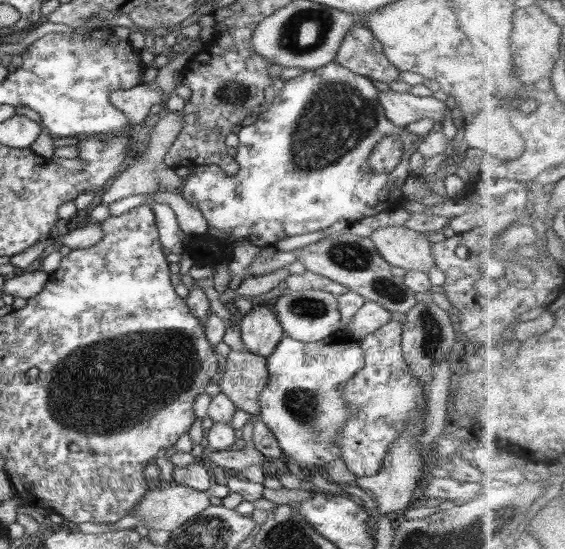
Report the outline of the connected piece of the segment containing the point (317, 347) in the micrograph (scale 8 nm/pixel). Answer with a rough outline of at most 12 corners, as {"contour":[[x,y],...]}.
{"contour":[[286,334],[266,358],[260,414],[309,471],[340,457],[355,339]]}

